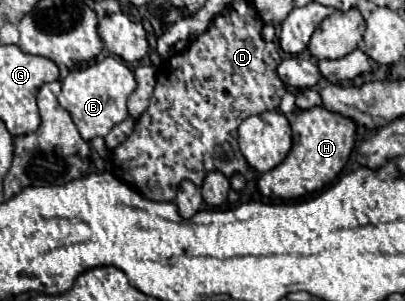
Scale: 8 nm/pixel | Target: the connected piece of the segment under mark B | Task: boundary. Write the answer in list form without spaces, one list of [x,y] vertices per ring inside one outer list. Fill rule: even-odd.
[[[106,57],[104,61],[88,69],[70,71],[62,79],[62,93],[58,95],[58,101],[72,115],[72,121],[78,127],[82,139],[90,141],[94,137],[106,137],[114,125],[122,123],[128,117],[126,99],[134,91],[134,87],[136,87],[134,73],[118,59]]]

